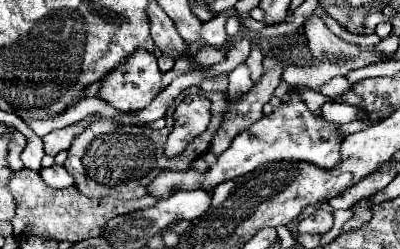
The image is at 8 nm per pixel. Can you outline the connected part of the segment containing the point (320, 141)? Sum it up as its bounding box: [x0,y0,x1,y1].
[148,87,342,199]

